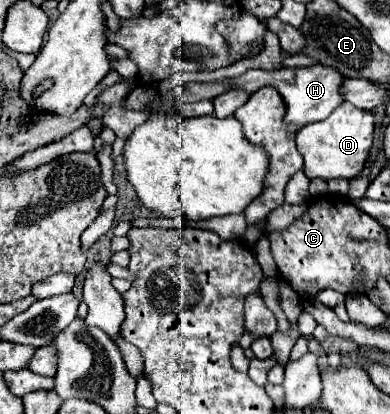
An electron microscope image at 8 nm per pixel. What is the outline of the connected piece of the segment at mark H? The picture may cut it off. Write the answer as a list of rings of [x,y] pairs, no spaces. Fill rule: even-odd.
[[[315,64],[311,68],[279,68],[279,70],[247,70],[237,78],[227,80],[227,88],[241,88],[241,90],[257,90],[263,86],[273,86],[287,104],[287,124],[305,126],[309,122],[317,122],[327,118],[339,104],[343,104],[343,96],[339,94],[339,84],[343,84],[343,74],[335,72],[335,68],[325,68],[323,64]]]

